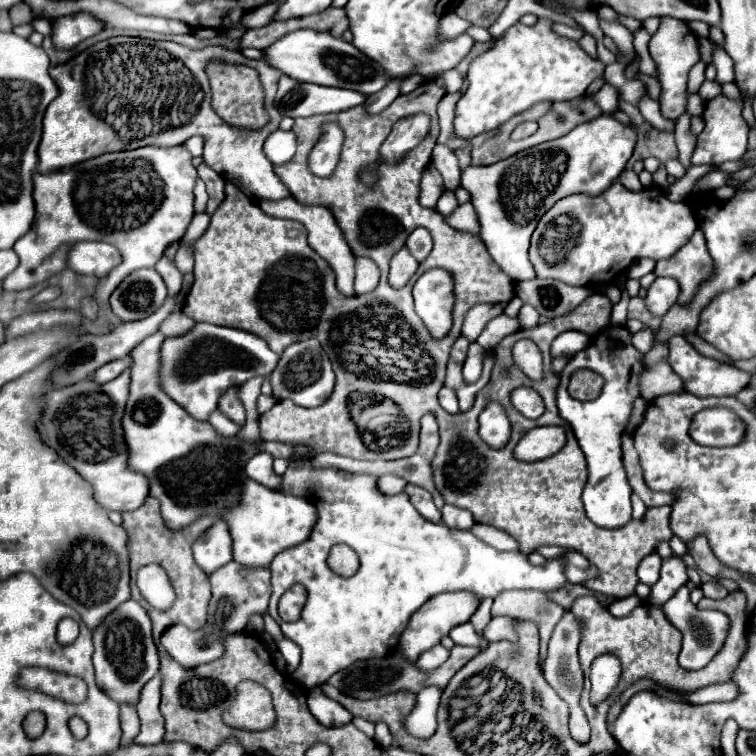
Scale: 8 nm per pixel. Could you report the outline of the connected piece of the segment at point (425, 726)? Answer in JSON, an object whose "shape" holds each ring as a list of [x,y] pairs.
{"shape":[[[428,686],[416,696],[414,710],[406,716],[406,730],[416,738],[430,738],[436,732],[436,710],[440,704],[440,688]]]}

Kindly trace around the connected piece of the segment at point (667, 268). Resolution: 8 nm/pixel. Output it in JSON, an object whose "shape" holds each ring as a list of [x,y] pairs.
{"shape":[[[700,230],[692,234],[686,246],[682,246],[674,256],[656,262],[654,274],[656,276],[670,276],[676,278],[682,292],[678,302],[686,304],[692,296],[696,286],[708,278],[712,272],[712,258],[706,250],[706,242]]]}

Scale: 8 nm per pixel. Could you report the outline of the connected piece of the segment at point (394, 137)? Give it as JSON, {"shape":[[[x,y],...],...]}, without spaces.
{"shape":[[[410,116],[394,124],[394,130],[380,148],[386,162],[398,162],[404,152],[414,148],[428,134],[428,116]]]}

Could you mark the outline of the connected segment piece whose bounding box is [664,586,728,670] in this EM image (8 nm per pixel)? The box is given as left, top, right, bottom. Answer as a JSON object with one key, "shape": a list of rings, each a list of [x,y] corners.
{"shape":[[[682,586],[666,604],[664,604],[664,612],[668,616],[668,620],[682,632],[684,640],[682,640],[682,652],[680,652],[680,666],[686,670],[700,670],[704,668],[714,656],[716,652],[722,648],[724,644],[724,636],[728,632],[728,618],[722,612],[716,610],[698,610],[692,602],[690,602],[690,592],[686,586]]]}

